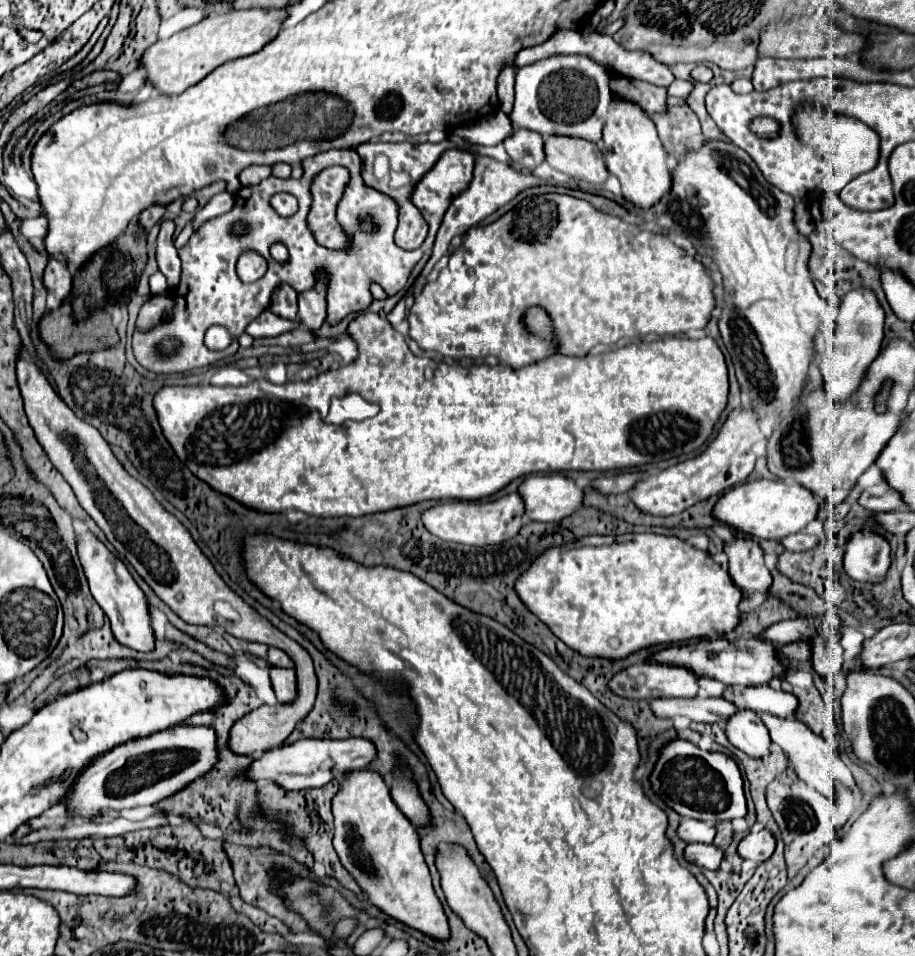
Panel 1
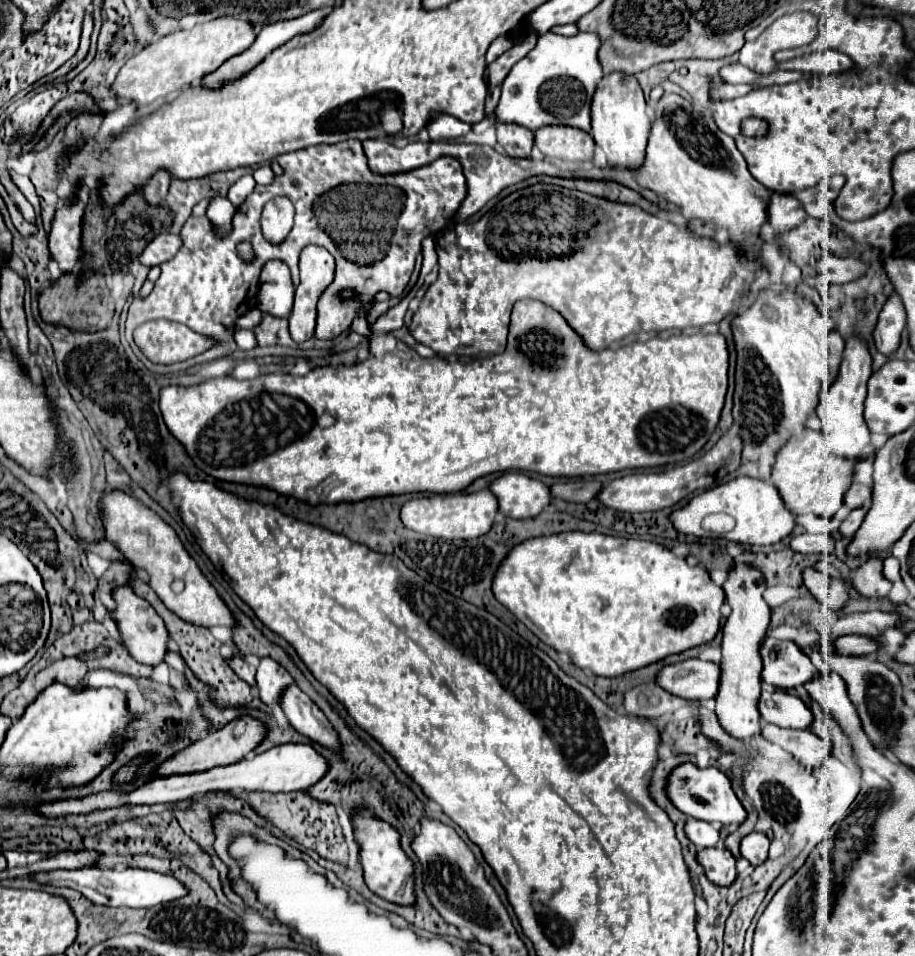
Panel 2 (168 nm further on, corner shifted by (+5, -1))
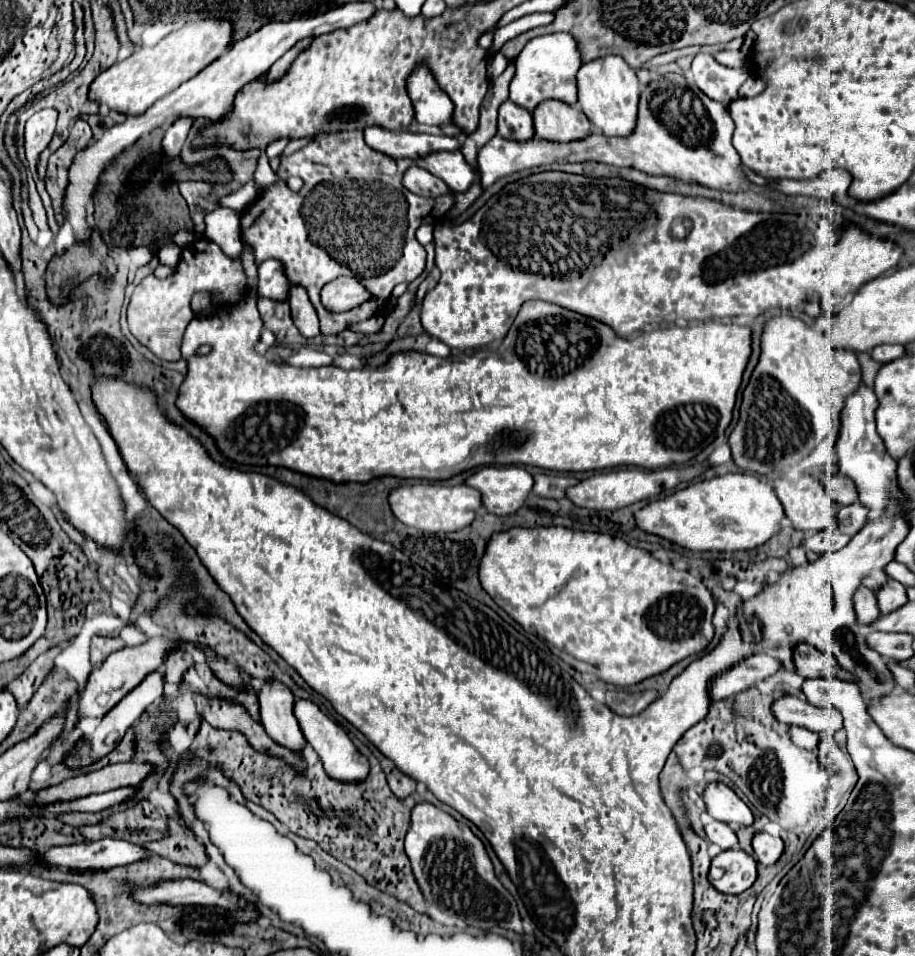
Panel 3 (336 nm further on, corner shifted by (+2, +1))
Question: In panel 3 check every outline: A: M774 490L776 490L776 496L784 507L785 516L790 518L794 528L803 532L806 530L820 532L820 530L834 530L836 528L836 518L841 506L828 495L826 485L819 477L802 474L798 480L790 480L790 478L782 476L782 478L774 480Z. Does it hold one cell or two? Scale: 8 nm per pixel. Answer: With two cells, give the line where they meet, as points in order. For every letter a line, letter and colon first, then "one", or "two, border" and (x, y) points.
A: one

